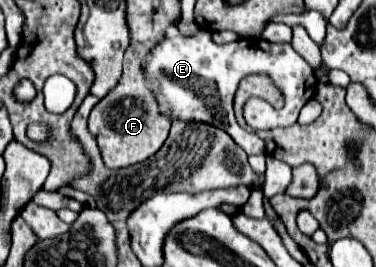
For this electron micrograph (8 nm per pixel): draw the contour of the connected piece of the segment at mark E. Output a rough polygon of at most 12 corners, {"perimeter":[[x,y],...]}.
{"perimeter":[[167,34],[143,66],[167,118],[205,122],[247,152],[233,98],[269,76],[295,122],[317,78],[291,44]]}

